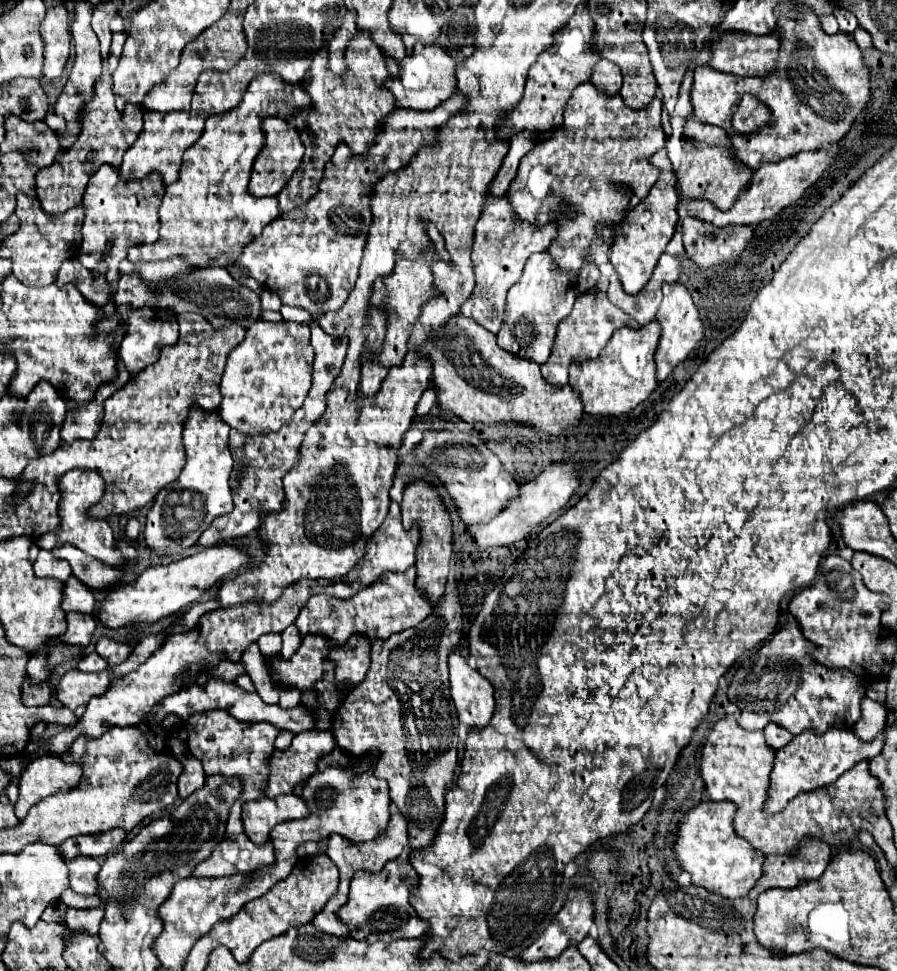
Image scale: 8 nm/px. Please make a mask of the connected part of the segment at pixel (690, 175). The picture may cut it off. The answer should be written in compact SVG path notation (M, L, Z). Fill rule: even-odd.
M679 117L671 121L673 129L672 140L666 144L668 157L672 162L674 174L676 174L676 180L680 184L678 192L680 192L682 198L702 198L702 200L708 200L718 210L726 212L736 202L736 196L740 194L740 190L752 178L752 170L746 168L744 164L740 164L736 168L736 162L730 158L730 154L724 148L700 146L700 148L686 148L686 150L683 150L681 135L684 122L685 120Z

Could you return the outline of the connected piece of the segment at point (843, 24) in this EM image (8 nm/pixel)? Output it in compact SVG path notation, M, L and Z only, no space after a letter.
M836 6L836 10L834 10L834 16L836 16L836 20L838 20L840 32L844 32L844 34L852 34L852 30L856 30L856 28L858 28L856 16L854 16L854 14L850 14L848 10L844 10L844 8Z

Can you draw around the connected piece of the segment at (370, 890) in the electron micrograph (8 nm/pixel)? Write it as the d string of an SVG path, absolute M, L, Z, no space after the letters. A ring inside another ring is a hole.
M402 858L386 862L384 870L376 874L358 870L350 886L348 902L340 906L340 910L336 910L336 916L348 926L348 934L354 940L366 940L372 944L378 940L390 942L400 938L420 938L426 932L426 922L420 922L420 918L416 918L416 912L408 904L412 886L416 886L416 872L408 864L408 860Z

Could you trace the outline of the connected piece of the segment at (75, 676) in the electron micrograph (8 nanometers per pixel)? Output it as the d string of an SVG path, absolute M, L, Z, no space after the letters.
M74 668L60 678L54 696L62 706L76 710L78 706L86 706L90 698L102 696L106 686L108 682L100 680L100 674L86 674Z

